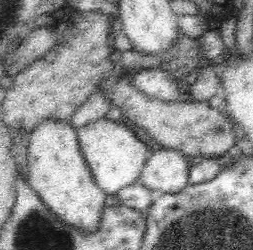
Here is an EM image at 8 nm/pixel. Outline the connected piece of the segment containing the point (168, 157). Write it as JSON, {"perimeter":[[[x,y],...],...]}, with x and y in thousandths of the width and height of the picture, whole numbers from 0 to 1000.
{"perimeter":[[[684,592],[601,600],[569,660],[545,728],[577,744],[601,792],[640,776],[696,772],[743,740],[747,640]]]}

